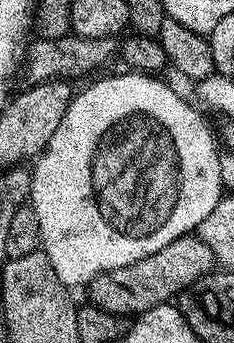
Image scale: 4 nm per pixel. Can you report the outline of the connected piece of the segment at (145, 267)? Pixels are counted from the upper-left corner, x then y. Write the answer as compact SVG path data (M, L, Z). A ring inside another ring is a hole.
M196 233L184 234L179 240L171 240L167 248L135 260L123 268L109 270L93 279L87 287L92 305L116 314L140 316L151 308L172 303L177 295L182 294L191 284L214 273L215 259L211 248Z

